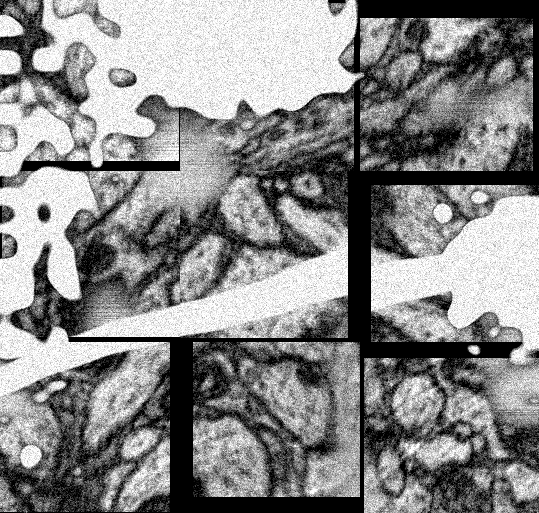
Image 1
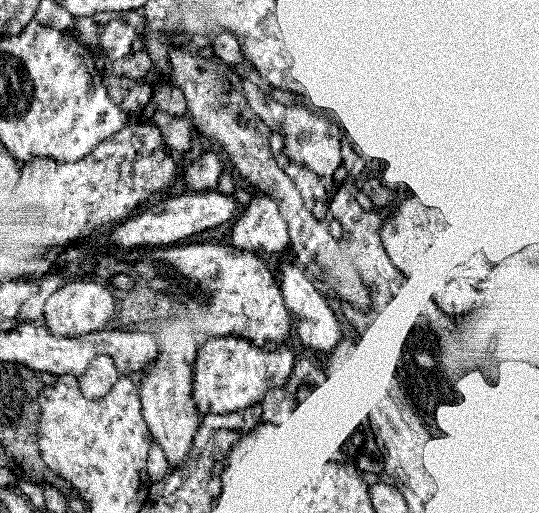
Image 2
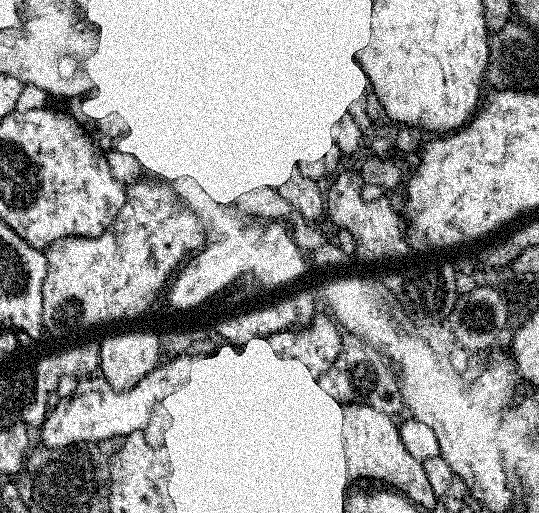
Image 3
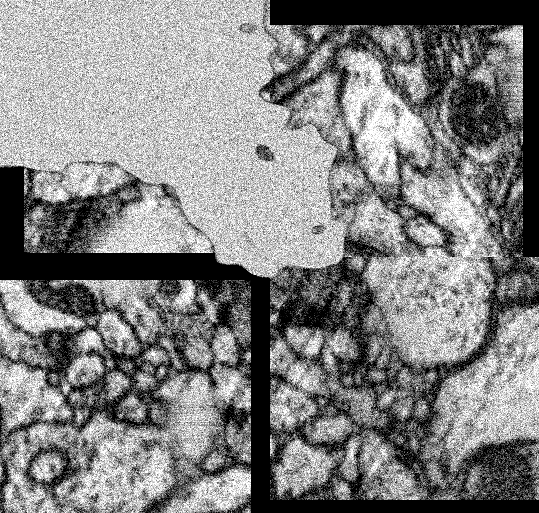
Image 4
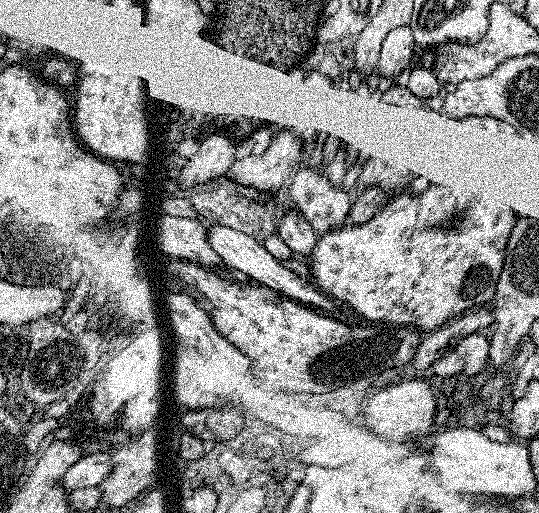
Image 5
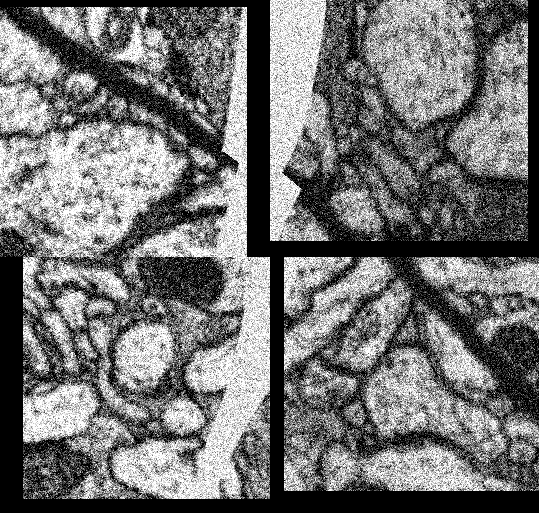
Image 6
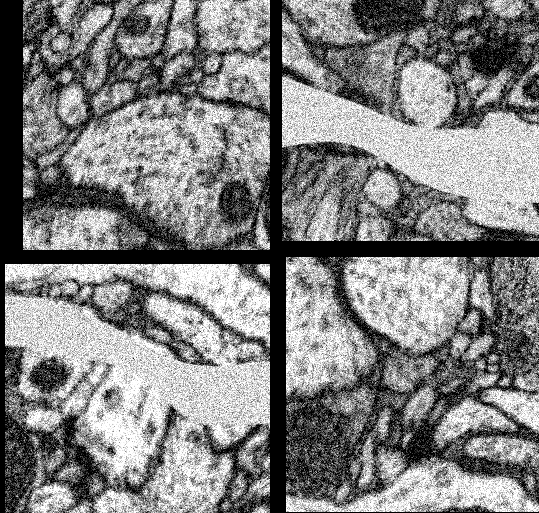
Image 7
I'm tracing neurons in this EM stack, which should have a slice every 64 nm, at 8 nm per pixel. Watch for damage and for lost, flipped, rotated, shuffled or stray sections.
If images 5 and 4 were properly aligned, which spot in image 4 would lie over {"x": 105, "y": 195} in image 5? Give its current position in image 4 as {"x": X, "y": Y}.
{"x": 456, "y": 408}

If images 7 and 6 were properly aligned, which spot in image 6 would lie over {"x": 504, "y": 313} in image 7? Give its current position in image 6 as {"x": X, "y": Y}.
{"x": 332, "y": 66}

